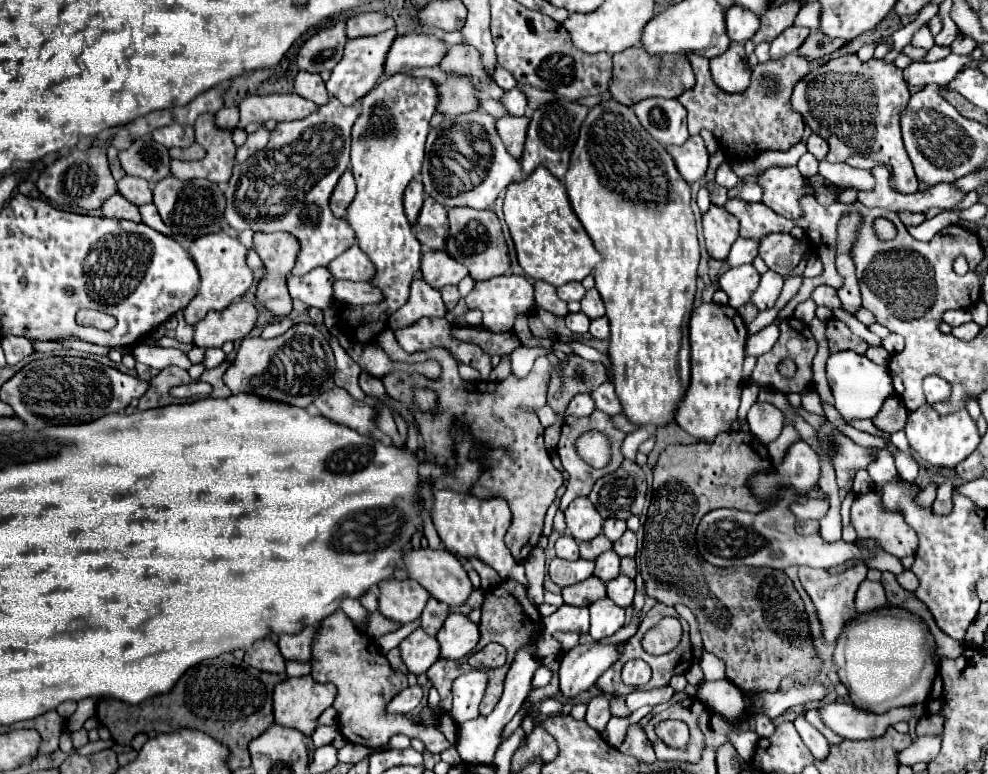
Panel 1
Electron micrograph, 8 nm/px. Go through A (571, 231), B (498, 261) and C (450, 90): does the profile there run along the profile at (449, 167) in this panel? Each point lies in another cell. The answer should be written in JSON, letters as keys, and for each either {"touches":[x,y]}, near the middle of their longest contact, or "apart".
{"A":{"touches":[514,182]},"B":{"touches":[470,207]},"C":{"touches":[461,113]}}

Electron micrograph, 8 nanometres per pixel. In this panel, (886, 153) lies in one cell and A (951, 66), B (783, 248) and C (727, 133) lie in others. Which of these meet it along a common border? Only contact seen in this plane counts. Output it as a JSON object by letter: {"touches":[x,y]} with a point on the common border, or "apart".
{"A":{"touches":[904,78]},"B":"apart","C":{"touches":[791,97]}}

